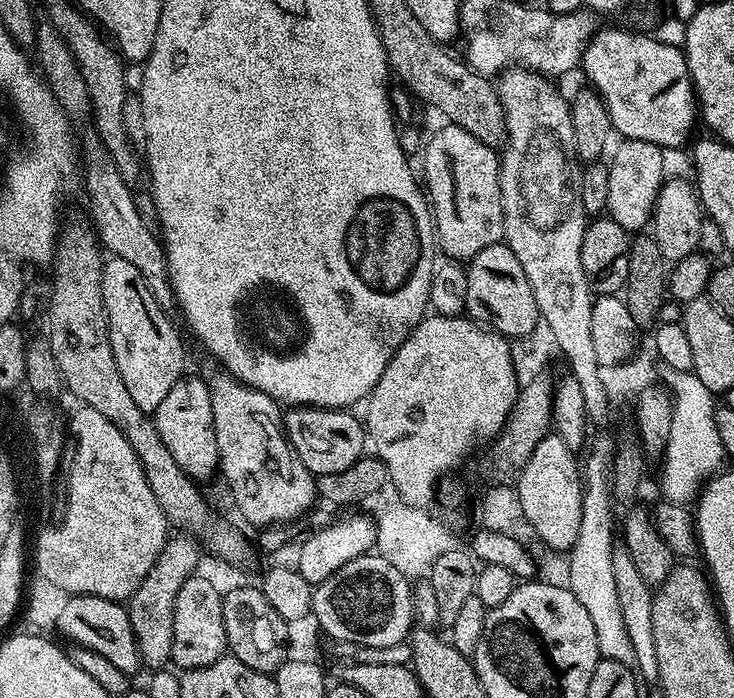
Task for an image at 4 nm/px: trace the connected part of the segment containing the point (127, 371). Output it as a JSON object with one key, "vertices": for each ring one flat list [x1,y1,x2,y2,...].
{"vertices":[[117,256,104,260,102,298,118,374,122,374,122,382,126,382,126,391,135,404,144,412,155,413,166,394,170,394,174,382,186,372,184,344,168,317,171,315,158,306,154,294,150,294,150,286,146,286,142,274,138,274,138,266,130,266,130,262,122,262]]}

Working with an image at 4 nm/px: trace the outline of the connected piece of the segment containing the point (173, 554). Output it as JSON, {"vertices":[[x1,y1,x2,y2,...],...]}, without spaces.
{"vertices":[[191,534,169,535,154,566,150,566,150,574,142,578,142,586,138,586,138,590,134,590,134,594,126,601,130,626,134,630,138,654,145,669,160,670,171,661,174,646,174,602,178,598,178,590,182,590,182,582,189,580,199,569,196,567,200,564,200,548,202,552,201,541]]}

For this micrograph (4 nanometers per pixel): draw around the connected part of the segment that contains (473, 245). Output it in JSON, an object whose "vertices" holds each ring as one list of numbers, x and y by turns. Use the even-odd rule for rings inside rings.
{"vertices":[[445,123,432,137,427,137,422,148,424,159,423,183,430,201,434,217,434,231,438,248,444,252,449,261,467,262,478,254,478,250,486,250,486,246,494,246,504,239,504,211,502,210,502,194,500,193,500,158,497,149,486,146,474,138,466,130,456,124]]}

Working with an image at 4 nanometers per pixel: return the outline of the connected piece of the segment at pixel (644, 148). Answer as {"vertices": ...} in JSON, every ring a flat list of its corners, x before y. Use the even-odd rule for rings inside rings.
{"vertices":[[641,140,619,141,620,145,611,153,612,160,608,164,609,170,609,196,607,203,607,215,618,226,622,226,630,234,649,223,652,218,652,209,656,202,656,196,664,185,666,173,664,173,665,149,659,148,654,142,642,142]]}

